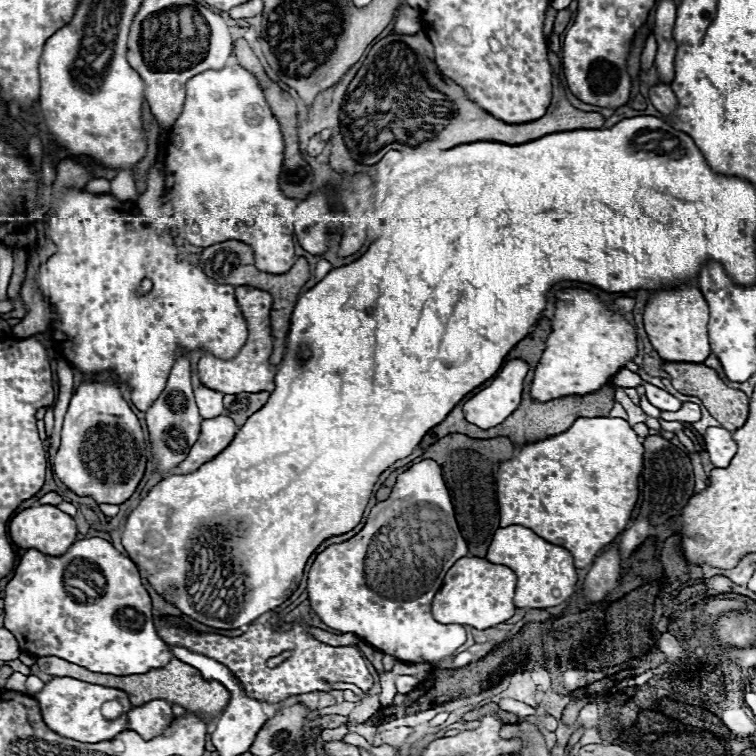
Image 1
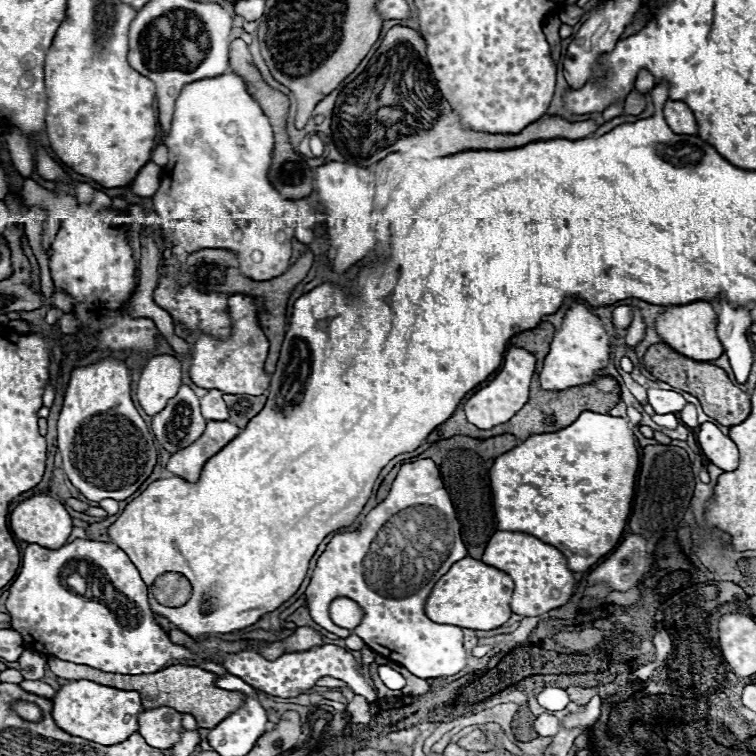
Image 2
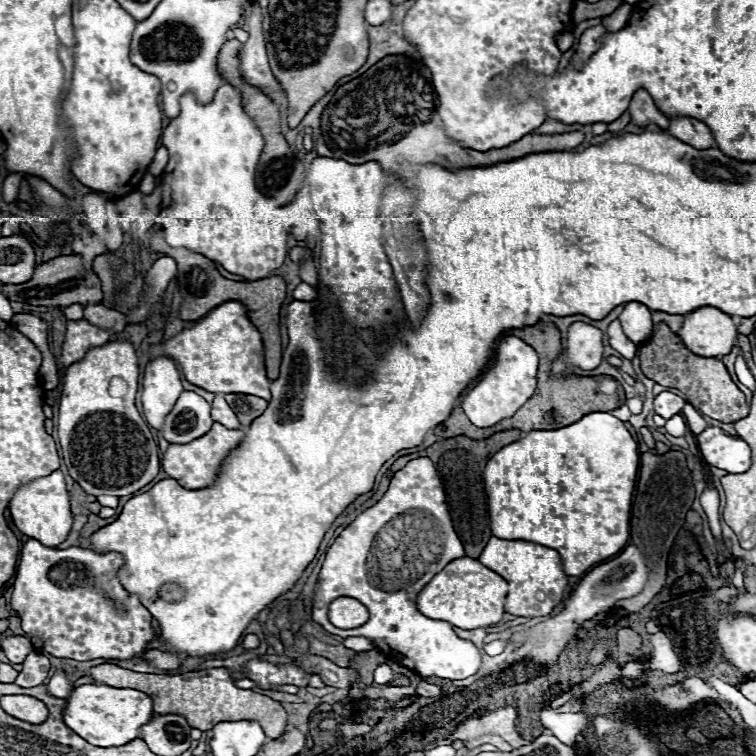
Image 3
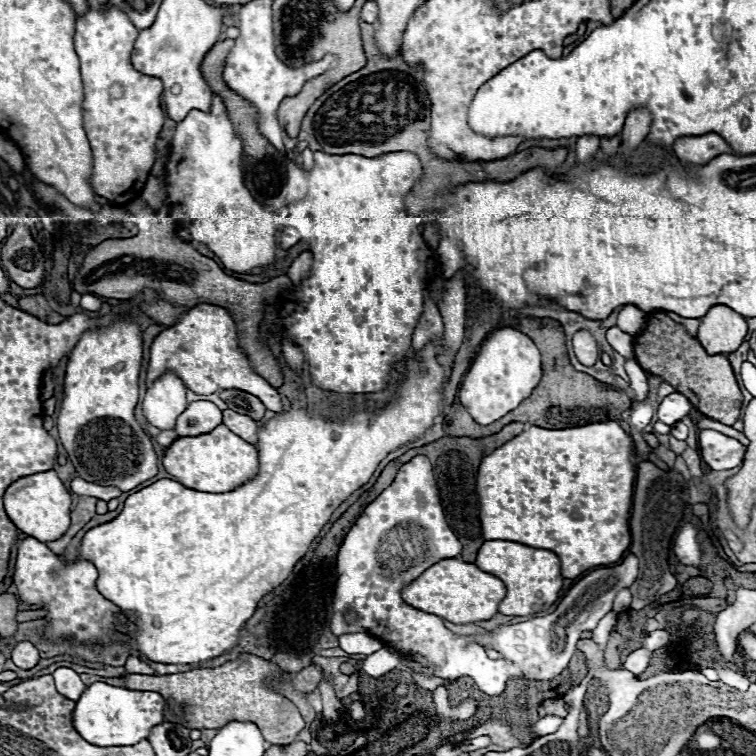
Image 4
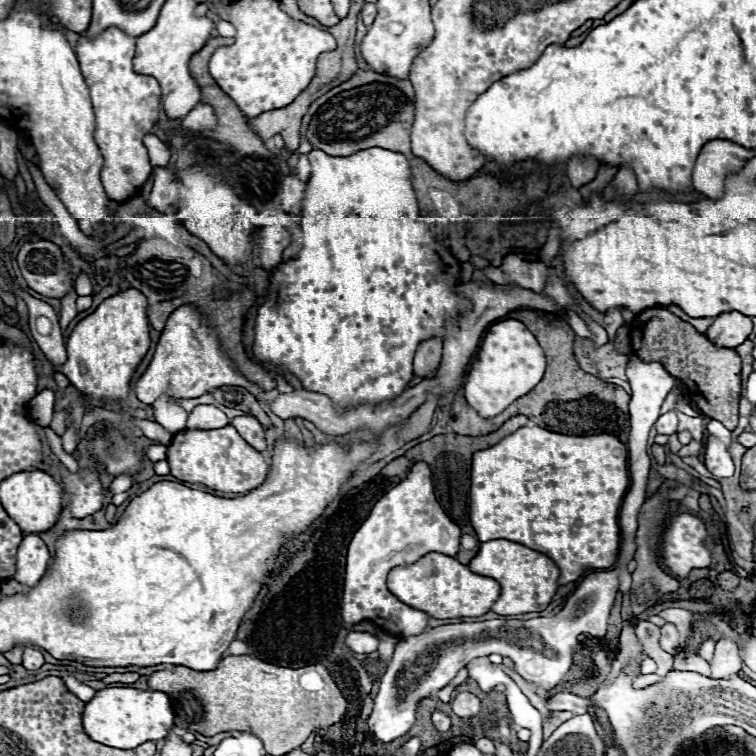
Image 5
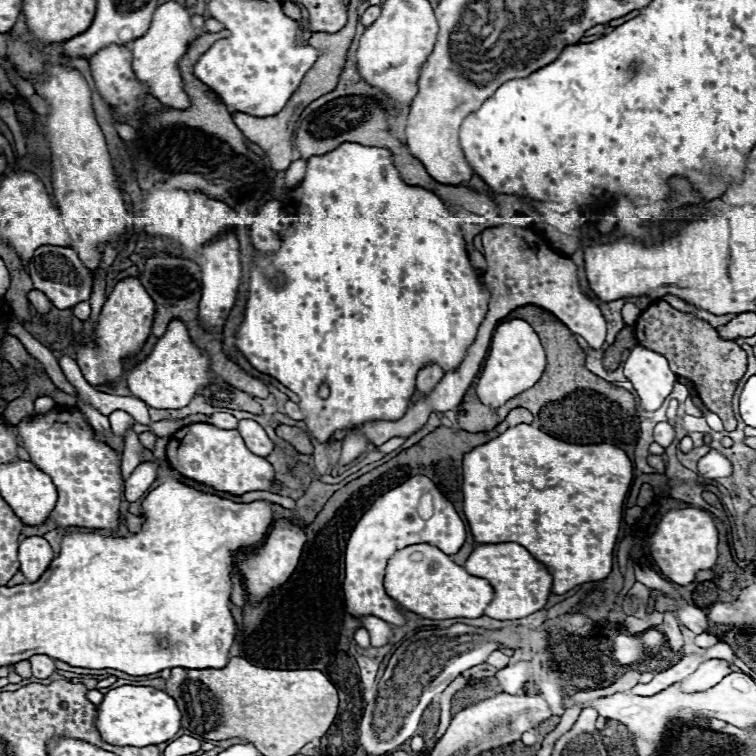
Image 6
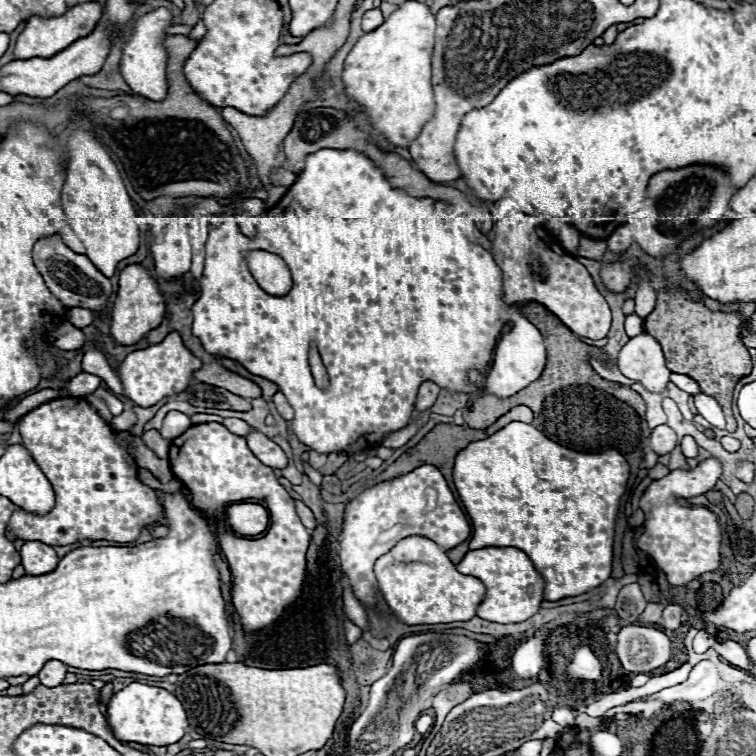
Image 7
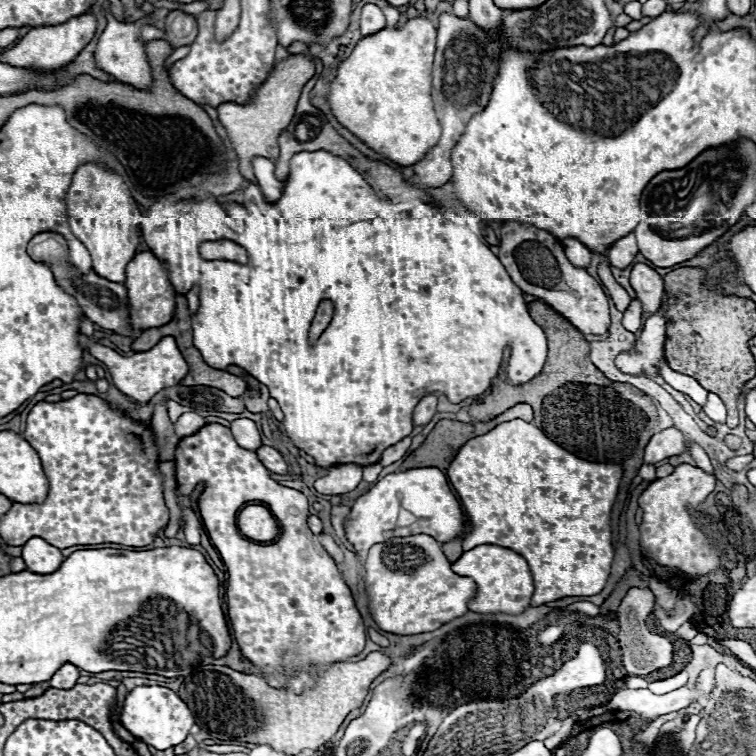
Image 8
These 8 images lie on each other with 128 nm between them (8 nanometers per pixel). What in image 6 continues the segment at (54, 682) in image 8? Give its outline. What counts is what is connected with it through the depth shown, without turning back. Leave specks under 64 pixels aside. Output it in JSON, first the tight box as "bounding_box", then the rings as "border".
{"bounding_box":[30,654,56,680],"border":[[[38,654],[38,656],[30,658],[30,664],[32,664],[32,674],[36,678],[40,678],[40,680],[46,680],[52,674],[56,674],[56,664],[54,664],[54,660],[50,656]]]}

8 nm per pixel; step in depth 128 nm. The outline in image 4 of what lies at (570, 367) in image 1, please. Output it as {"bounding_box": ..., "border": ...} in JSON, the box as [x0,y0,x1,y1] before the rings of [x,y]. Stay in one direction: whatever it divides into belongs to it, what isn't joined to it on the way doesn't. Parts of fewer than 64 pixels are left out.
{"bounding_box":[572,330,598,366],"border":[[[586,330],[576,332],[572,338],[572,346],[574,346],[576,358],[584,366],[592,366],[598,360],[598,344],[590,332],[586,332]]]}

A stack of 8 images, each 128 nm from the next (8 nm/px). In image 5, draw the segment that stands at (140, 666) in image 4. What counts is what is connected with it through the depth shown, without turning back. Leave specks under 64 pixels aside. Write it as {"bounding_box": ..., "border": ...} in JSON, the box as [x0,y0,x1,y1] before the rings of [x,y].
{"bounding_box":[102,672,140,684],"border":[[[126,672],[126,674],[110,674],[110,676],[106,676],[102,682],[104,684],[112,684],[112,682],[126,682],[126,684],[132,684],[132,682],[136,682],[140,676],[138,674],[134,674],[134,672]]]}

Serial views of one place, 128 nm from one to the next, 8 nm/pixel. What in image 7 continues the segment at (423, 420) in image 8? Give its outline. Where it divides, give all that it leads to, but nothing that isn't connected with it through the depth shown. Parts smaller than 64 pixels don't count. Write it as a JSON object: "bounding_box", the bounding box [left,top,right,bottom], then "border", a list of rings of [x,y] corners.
{"bounding_box":[416,382,440,414],"border":[[[424,382],[418,390],[418,400],[416,400],[416,410],[422,414],[424,410],[430,410],[438,398],[440,388],[434,382]]]}

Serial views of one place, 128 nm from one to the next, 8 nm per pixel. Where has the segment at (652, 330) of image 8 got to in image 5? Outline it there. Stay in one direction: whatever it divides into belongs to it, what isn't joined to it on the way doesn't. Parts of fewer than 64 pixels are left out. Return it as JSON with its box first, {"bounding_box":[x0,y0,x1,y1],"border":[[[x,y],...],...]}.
{"bounding_box":[616,356,676,594],"border":[[[632,356],[628,366],[626,366],[626,376],[628,382],[632,386],[632,400],[630,400],[630,440],[628,440],[628,458],[630,458],[630,476],[632,476],[632,484],[630,490],[624,498],[622,510],[620,510],[620,526],[622,526],[622,550],[618,552],[618,562],[616,562],[616,570],[618,570],[618,578],[620,578],[620,592],[626,594],[630,590],[630,572],[626,570],[626,564],[634,558],[634,534],[638,530],[638,510],[644,502],[646,496],[646,480],[648,480],[648,470],[650,470],[650,456],[648,456],[648,432],[654,426],[654,422],[660,416],[660,406],[664,402],[664,398],[668,396],[668,392],[674,388],[676,378],[670,376],[664,366],[660,362],[646,362],[638,356]]]}

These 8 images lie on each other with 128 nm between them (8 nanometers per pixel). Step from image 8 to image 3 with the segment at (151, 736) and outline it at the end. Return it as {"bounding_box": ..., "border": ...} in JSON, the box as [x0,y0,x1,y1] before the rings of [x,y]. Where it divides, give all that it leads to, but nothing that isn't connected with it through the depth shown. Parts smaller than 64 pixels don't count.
{"bounding_box":[64,684,154,748],"border":[[[82,684],[72,690],[68,696],[68,706],[64,710],[64,722],[72,728],[78,736],[86,742],[110,748],[110,746],[124,746],[136,738],[140,738],[142,726],[150,722],[154,716],[154,700],[132,688],[112,688],[108,684]]]}

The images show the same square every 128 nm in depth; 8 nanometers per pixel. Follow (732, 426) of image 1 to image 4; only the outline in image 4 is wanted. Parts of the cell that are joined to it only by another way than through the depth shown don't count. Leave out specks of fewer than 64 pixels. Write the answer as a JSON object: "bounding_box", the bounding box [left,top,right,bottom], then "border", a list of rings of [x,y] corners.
{"bounding_box":[634,310,742,426],"border":[[[656,310],[646,314],[646,326],[634,336],[634,356],[646,372],[662,376],[666,384],[674,386],[676,392],[684,394],[692,402],[692,406],[704,416],[718,420],[726,426],[732,426],[738,420],[742,392],[738,388],[732,364],[728,362],[726,354],[706,354],[698,338],[688,334],[682,324],[668,318],[666,312]]]}

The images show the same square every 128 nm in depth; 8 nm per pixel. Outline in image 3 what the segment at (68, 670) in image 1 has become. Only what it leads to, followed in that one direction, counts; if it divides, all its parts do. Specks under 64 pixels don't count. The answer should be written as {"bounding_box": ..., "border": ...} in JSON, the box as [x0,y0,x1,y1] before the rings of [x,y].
{"bounding_box":[86,664,288,738],"border":[[[100,664],[100,666],[94,666],[86,676],[98,682],[104,682],[108,686],[142,690],[152,696],[156,714],[184,716],[188,724],[198,730],[210,730],[218,722],[226,722],[226,720],[250,718],[250,720],[260,722],[268,738],[280,738],[288,726],[288,714],[284,712],[280,702],[268,696],[262,696],[254,690],[238,688],[234,684],[234,670],[228,670],[228,668],[208,668],[208,670],[182,672],[182,674],[140,674],[140,672],[132,672],[114,664]]]}

